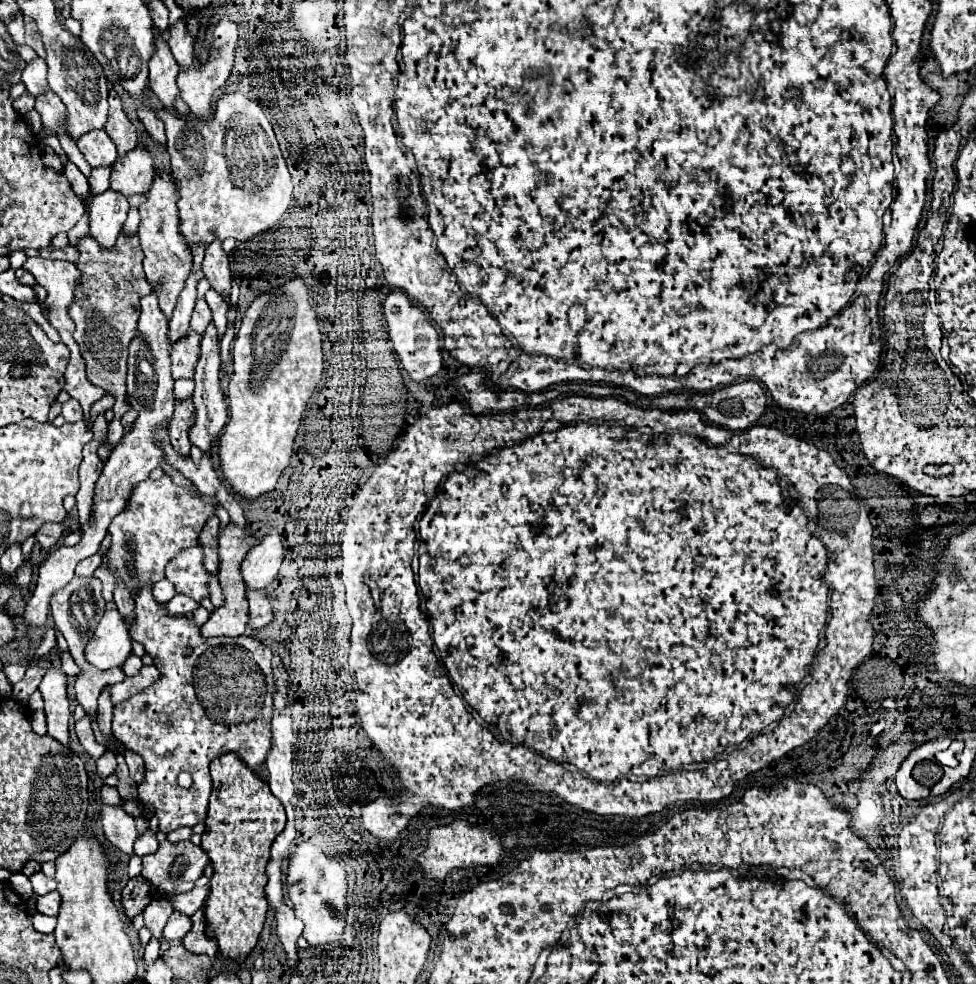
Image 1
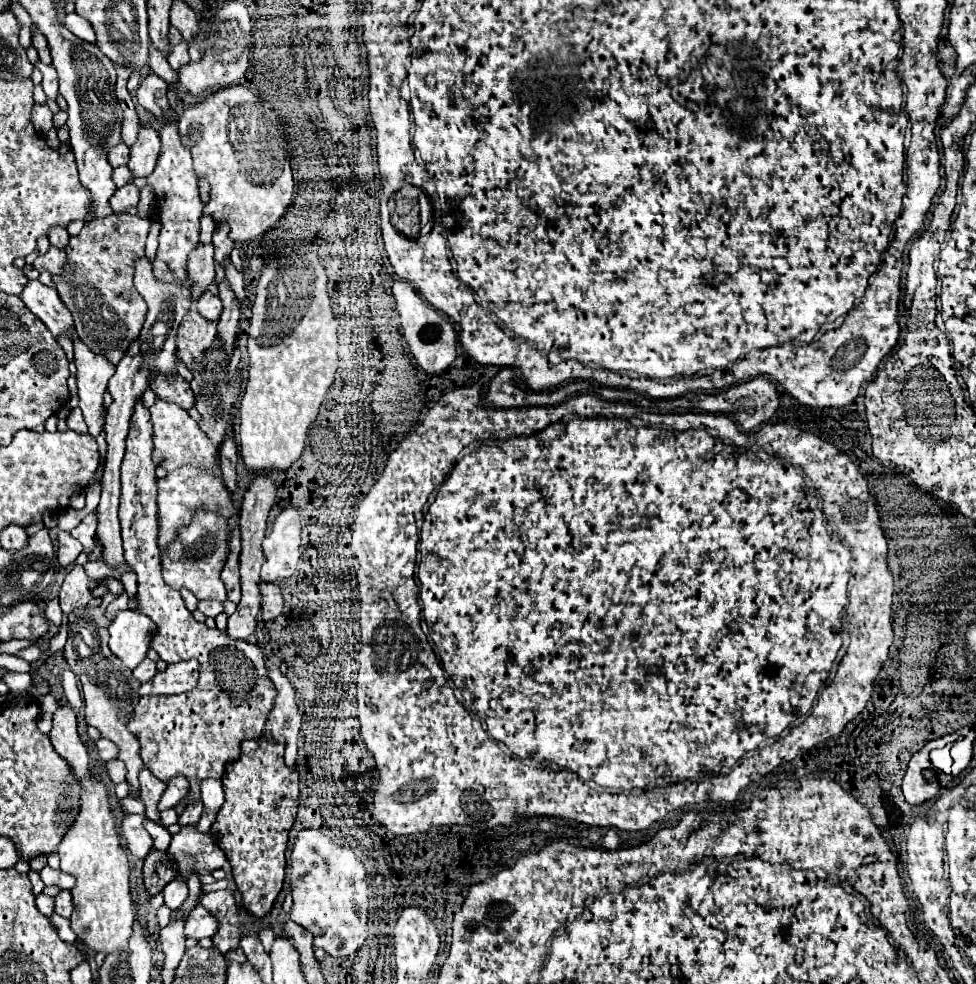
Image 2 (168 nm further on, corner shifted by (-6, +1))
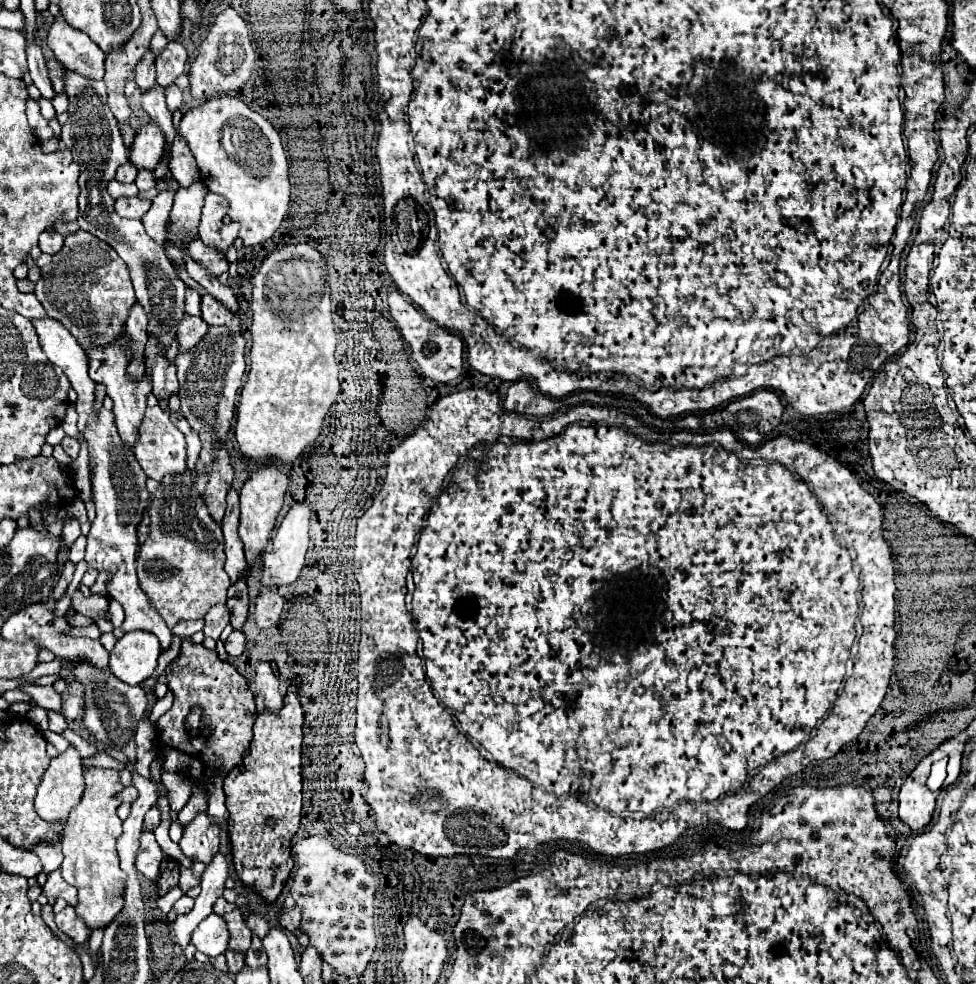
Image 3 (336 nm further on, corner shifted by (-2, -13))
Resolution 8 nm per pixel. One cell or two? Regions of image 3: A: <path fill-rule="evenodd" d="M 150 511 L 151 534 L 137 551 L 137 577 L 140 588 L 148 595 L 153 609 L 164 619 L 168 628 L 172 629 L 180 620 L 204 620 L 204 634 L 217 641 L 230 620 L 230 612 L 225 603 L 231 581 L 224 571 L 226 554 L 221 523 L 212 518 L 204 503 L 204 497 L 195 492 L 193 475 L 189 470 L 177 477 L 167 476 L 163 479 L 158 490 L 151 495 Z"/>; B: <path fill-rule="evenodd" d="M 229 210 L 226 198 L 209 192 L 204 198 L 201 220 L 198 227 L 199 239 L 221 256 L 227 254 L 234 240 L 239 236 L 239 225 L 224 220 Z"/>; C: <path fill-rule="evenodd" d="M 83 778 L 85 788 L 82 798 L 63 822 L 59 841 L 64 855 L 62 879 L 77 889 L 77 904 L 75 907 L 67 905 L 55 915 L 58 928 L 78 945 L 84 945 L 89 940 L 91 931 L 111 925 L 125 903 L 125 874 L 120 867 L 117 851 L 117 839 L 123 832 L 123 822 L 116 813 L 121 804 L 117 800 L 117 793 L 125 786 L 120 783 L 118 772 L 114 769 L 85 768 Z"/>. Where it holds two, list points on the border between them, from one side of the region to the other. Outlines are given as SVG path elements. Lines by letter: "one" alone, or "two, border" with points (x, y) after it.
A: two, border (224, 604), (214, 605), (205, 614), (203, 619)
B: one
C: two, border (75, 907), (74, 911), (77, 916), (91, 930)

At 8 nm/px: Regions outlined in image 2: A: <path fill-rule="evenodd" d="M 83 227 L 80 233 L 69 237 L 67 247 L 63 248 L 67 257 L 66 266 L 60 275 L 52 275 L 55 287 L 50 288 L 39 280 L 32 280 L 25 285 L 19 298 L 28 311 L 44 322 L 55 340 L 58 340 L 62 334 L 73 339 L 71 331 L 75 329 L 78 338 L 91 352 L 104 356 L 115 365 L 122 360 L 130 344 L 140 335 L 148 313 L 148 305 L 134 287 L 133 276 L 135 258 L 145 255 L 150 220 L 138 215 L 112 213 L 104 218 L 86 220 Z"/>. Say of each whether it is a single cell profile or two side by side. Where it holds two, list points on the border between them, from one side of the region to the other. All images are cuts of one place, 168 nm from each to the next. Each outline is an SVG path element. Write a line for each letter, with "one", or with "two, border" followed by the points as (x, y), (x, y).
A: two, border (55, 286), (59, 299), (72, 316), (75, 328)

